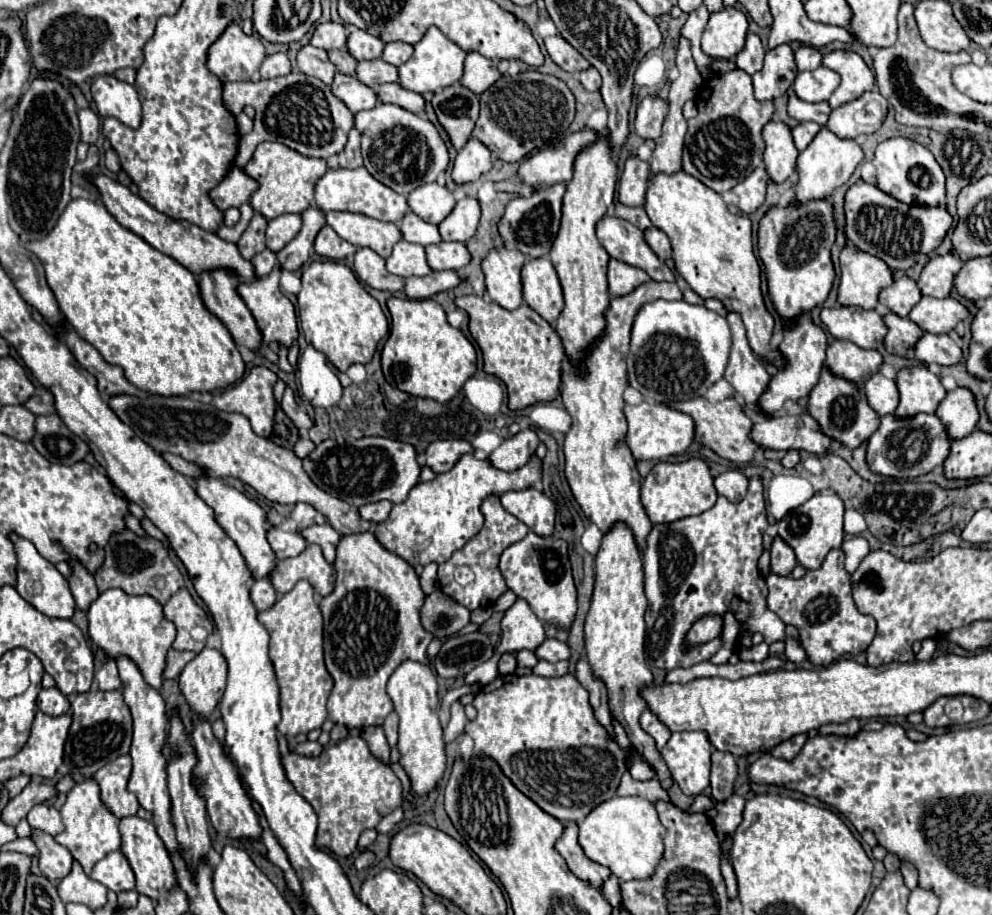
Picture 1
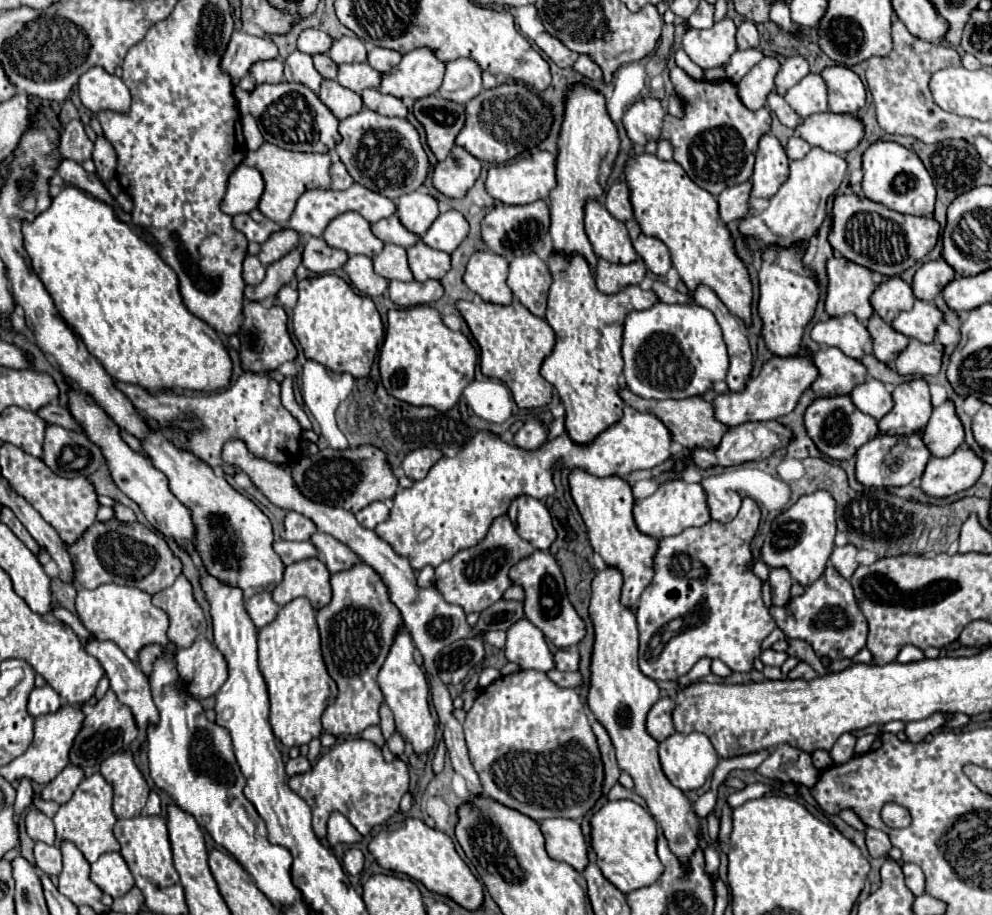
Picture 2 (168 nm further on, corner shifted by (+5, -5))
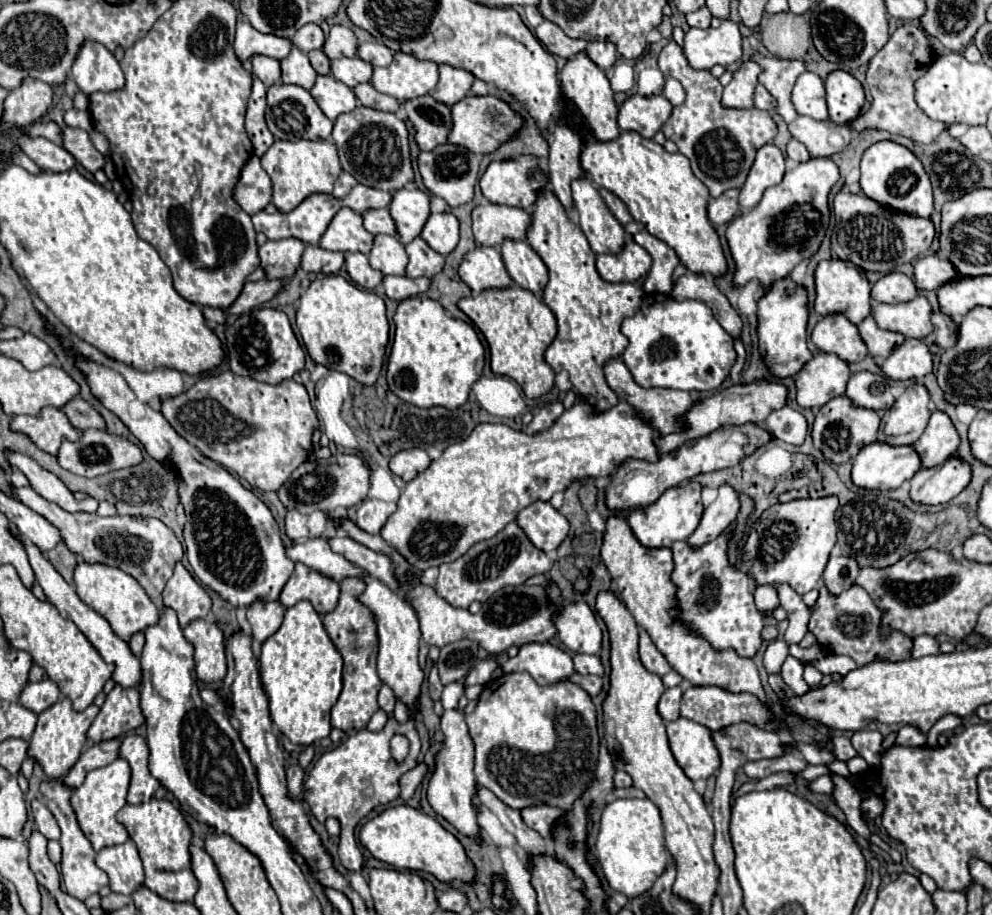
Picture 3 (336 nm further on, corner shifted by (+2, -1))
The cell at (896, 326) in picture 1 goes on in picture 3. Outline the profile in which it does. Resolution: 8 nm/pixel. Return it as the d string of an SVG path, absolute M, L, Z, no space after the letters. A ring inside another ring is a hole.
M871 315L857 325L857 331L859 331L859 337L863 339L863 343L867 345L869 355L871 357L879 357L879 359L889 357L889 353L897 345L901 345L905 341L905 337L901 333L877 329L877 325L875 325L875 321L873 321Z

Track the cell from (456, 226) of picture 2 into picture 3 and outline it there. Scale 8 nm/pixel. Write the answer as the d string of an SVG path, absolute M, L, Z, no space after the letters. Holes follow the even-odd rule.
M453 213L431 215L421 231L421 239L437 253L449 255L459 241L459 221Z

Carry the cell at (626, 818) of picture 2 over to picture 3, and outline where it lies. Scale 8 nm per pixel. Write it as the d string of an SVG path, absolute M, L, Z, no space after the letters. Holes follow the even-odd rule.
M615 799L609 803L599 821L597 859L609 887L627 899L649 891L655 879L667 869L671 855L665 851L664 830L659 809L649 799Z

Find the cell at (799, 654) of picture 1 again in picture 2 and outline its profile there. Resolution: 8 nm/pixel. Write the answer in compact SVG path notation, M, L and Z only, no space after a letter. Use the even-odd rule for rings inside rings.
M800 661L790 673L788 673L788 679L806 679L806 681L810 681L810 679L814 679L818 673L808 665L808 663L804 663L804 661Z

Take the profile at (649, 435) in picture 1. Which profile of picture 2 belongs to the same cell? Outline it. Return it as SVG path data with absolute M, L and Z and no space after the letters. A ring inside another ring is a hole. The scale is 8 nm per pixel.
M630 405L624 407L622 419L610 429L606 429L604 433L600 433L590 447L576 445L568 439L568 435L562 435L542 445L540 449L524 451L500 441L500 437L488 431L480 431L474 437L474 441L470 441L470 445L466 445L466 449L462 449L456 457L444 457L442 461L438 461L438 465L434 465L434 469L430 469L426 479L416 481L410 489L402 489L394 497L390 517L384 523L376 525L374 531L380 539L390 543L398 555L406 557L412 569L422 569L426 565L438 567L442 561L450 559L454 553L480 543L490 527L490 521L498 515L504 515L508 511L510 501L516 499L518 495L530 495L534 499L552 496L556 490L552 480L553 474L563 467L570 467L570 469L582 467L596 477L608 477L608 475L626 477L632 471L652 469L656 465L662 465L670 455L672 455L672 433L668 431L668 427L656 415L640 413Z

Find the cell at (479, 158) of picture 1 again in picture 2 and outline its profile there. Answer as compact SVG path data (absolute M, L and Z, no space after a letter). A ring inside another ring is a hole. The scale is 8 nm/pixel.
M454 147L450 155L438 163L432 175L434 187L448 197L464 197L480 177L482 163L462 147Z

